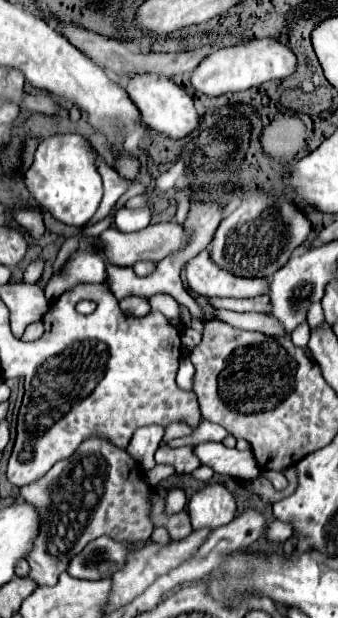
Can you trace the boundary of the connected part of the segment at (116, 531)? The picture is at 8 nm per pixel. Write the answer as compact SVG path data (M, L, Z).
M89 438L71 458L57 462L39 482L19 488L17 490L19 498L33 502L33 506L37 506L41 516L39 538L35 540L31 554L27 556L27 562L31 566L29 578L37 586L55 586L59 574L67 570L69 560L99 536L109 536L117 542L129 542L129 544L147 542L153 532L153 524L149 520L151 506L147 502L151 486L143 484L141 474L143 474L141 466L125 450L115 450L115 446L111 446L109 442L101 442L101 438Z

